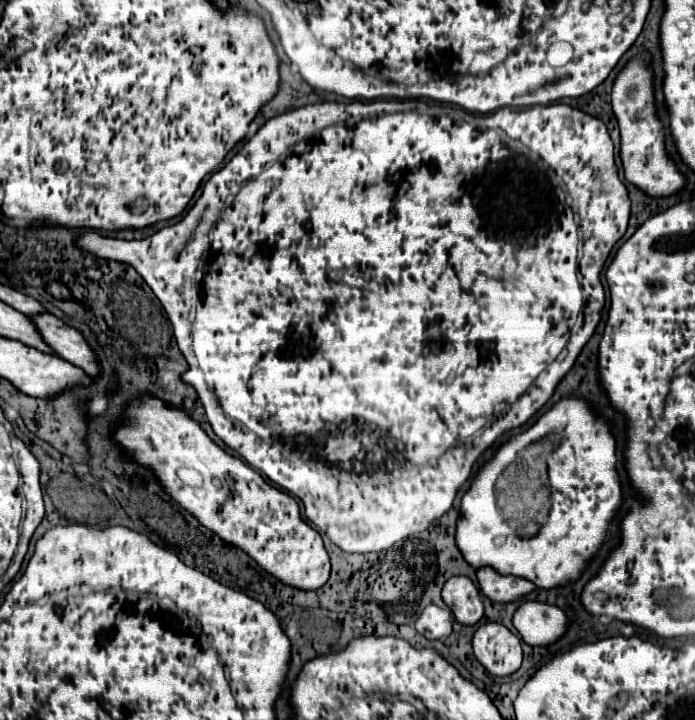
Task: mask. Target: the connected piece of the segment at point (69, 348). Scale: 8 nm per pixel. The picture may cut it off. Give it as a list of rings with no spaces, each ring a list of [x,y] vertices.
[[[45,312],[29,316],[29,318],[35,324],[37,332],[41,334],[43,342],[53,352],[57,352],[57,356],[61,356],[63,360],[79,366],[89,376],[95,376],[99,372],[95,354],[91,352],[87,342],[83,340],[83,336],[75,328],[67,326],[65,322],[61,322],[53,314],[45,314]]]

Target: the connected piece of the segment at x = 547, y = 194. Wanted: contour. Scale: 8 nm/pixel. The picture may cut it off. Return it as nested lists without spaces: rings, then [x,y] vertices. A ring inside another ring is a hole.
[[[375,100],[369,104],[319,102],[273,116],[219,172],[205,182],[201,198],[205,198],[205,220],[201,218],[185,248],[173,250],[173,270],[169,276],[167,272],[161,274],[155,266],[141,264],[147,260],[159,260],[167,252],[157,250],[157,246],[143,248],[139,246],[139,240],[127,242],[105,238],[91,230],[81,232],[75,238],[75,244],[99,258],[131,264],[143,276],[173,324],[179,350],[189,364],[187,382],[197,390],[213,432],[231,450],[245,458],[251,468],[299,498],[303,502],[305,516],[321,532],[325,532],[333,544],[337,544],[343,552],[359,554],[387,550],[395,542],[421,534],[439,520],[447,510],[451,510],[459,488],[471,478],[473,466],[483,452],[495,446],[495,442],[511,430],[527,424],[553,398],[557,384],[573,368],[577,356],[599,324],[599,312],[605,298],[599,272],[603,270],[615,242],[625,234],[631,208],[627,186],[621,182],[615,166],[615,146],[607,126],[599,118],[567,104],[531,106],[525,108],[525,112],[501,108],[493,114],[467,114],[459,106],[419,106],[415,100]],[[381,104],[387,104],[387,112],[383,114],[375,112]],[[573,198],[583,232],[581,284],[575,274],[577,226],[569,204]],[[583,297],[587,297],[585,322],[571,338],[569,330],[583,308]],[[431,320],[441,320],[437,322],[437,344],[429,326],[435,324]],[[459,442],[461,452],[449,452],[449,448]]]

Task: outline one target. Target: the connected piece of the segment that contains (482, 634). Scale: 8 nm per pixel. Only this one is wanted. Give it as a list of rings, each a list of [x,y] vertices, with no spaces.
[[[485,622],[473,636],[475,658],[493,676],[509,676],[521,666],[521,644],[499,622]]]

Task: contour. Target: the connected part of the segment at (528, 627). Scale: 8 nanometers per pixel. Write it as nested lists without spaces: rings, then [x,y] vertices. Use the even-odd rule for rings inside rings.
[[[521,602],[513,614],[513,626],[531,646],[547,646],[567,630],[567,616],[545,602]]]

